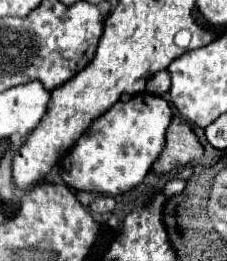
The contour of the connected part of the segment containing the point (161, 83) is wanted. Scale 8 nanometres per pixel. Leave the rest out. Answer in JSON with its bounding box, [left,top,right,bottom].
[146,71,170,95]

